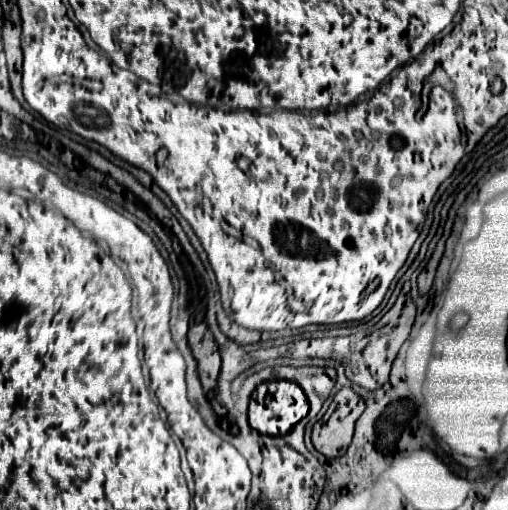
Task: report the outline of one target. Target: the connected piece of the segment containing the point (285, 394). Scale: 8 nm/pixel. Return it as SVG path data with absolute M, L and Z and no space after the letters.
M267 381L251 395L249 425L263 435L285 435L307 411L307 397L297 383Z

